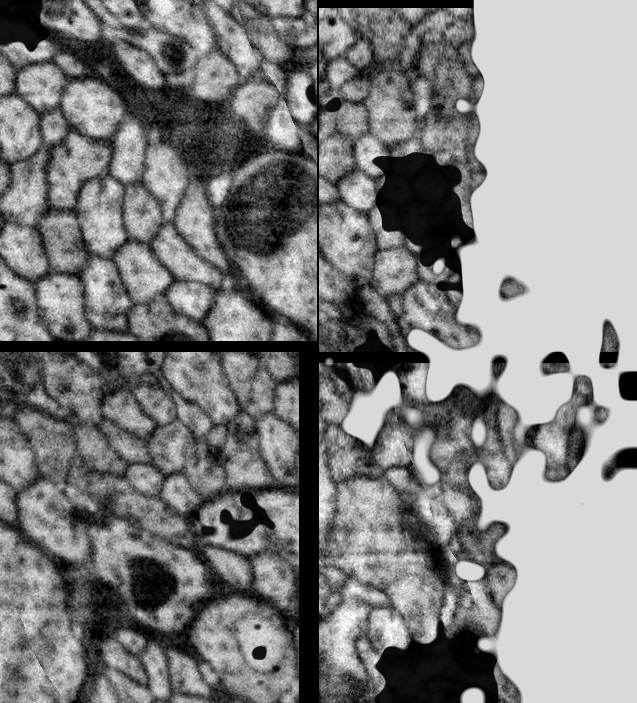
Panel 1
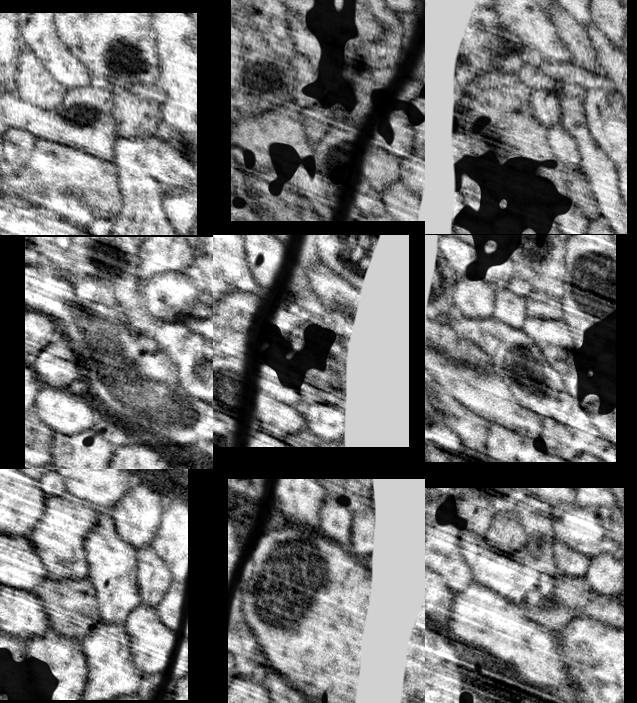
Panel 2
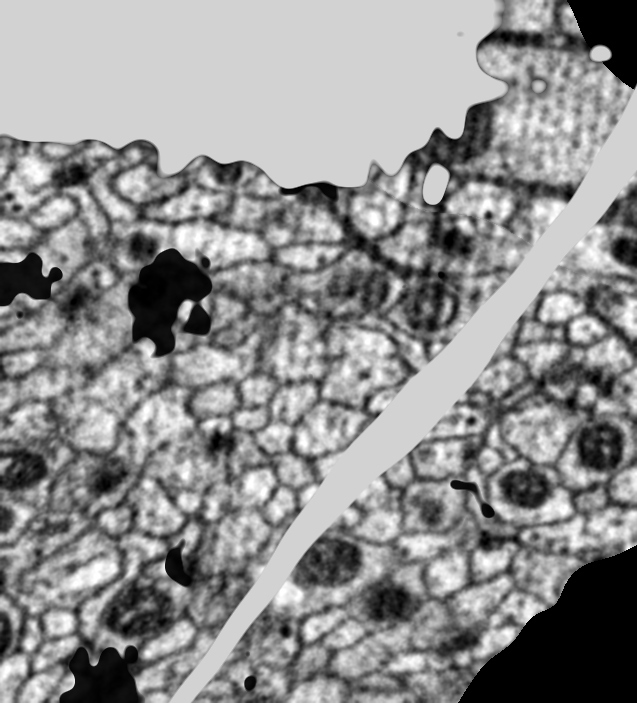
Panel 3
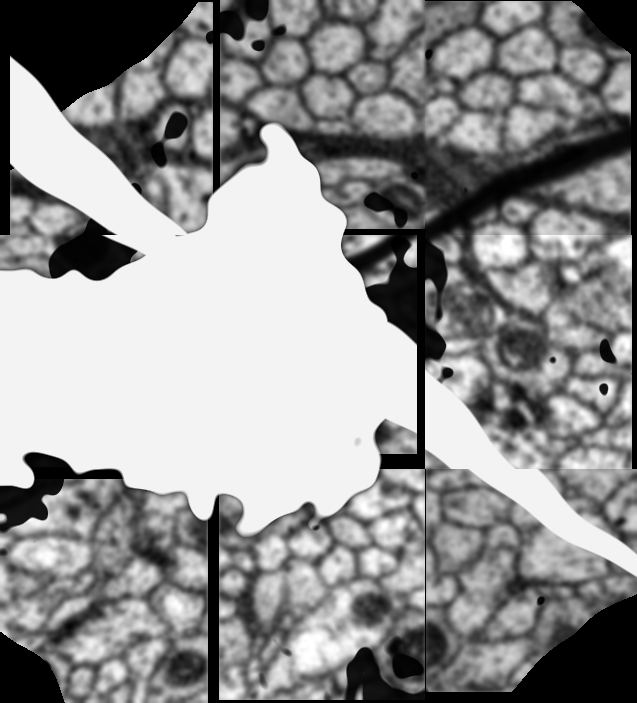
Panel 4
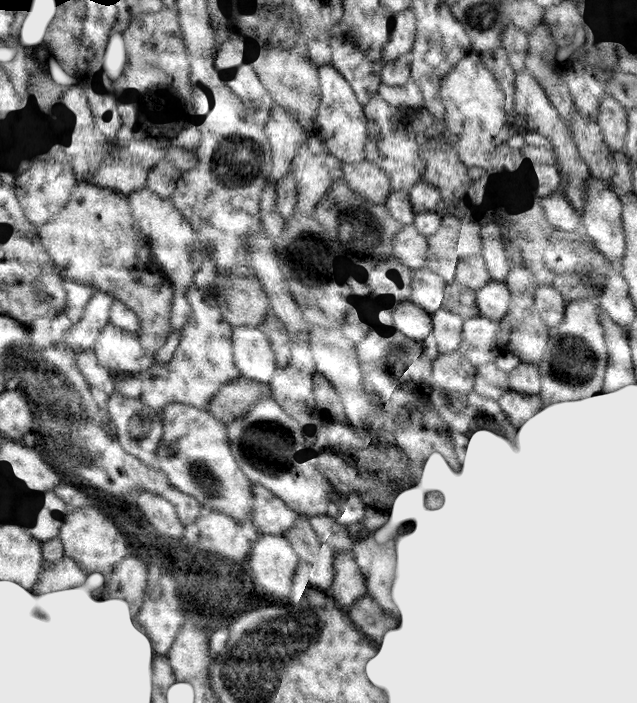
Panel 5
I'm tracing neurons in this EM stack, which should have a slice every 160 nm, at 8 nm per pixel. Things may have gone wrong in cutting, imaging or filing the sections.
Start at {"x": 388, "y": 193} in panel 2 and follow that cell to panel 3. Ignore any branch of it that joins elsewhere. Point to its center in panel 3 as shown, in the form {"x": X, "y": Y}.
{"x": 274, "y": 437}

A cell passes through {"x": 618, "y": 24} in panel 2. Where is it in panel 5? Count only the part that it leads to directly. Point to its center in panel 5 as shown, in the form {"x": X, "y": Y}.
{"x": 613, "y": 119}

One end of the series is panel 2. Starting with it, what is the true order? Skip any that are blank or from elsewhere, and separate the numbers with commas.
2, 5, 1, 4, 3

